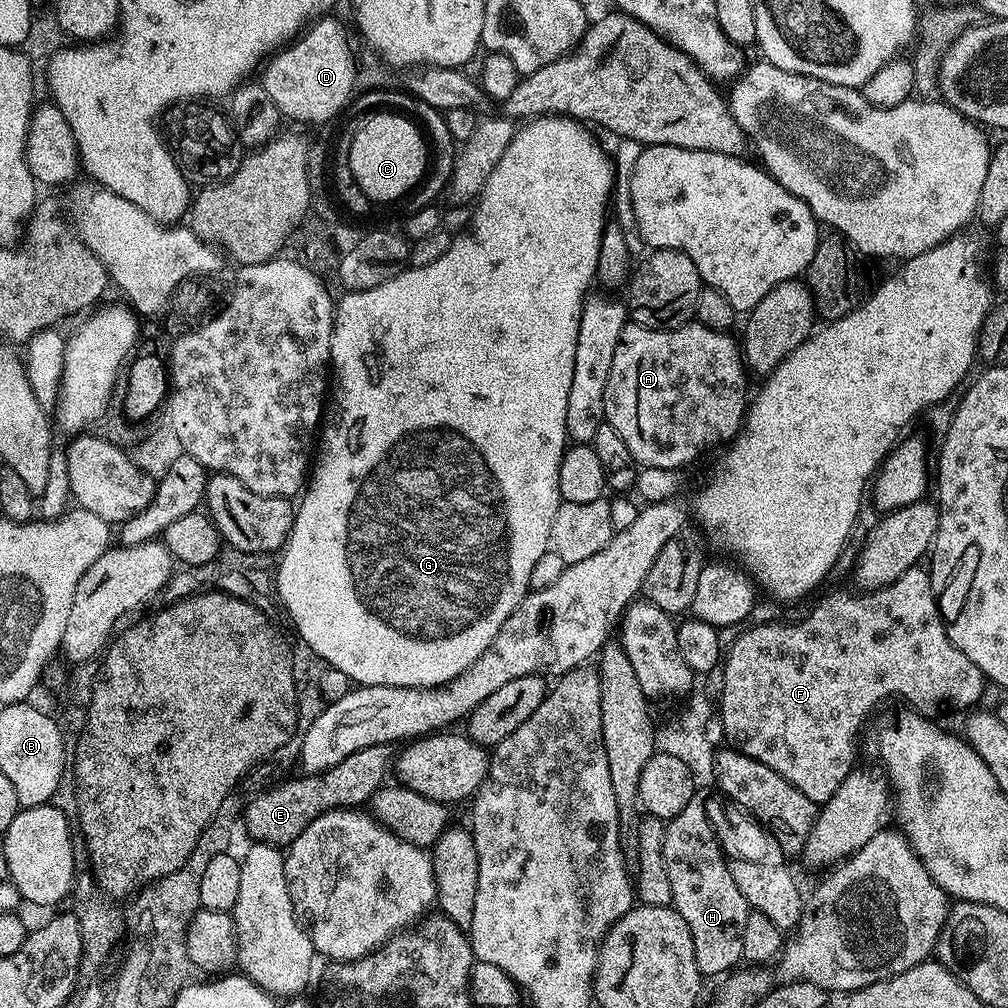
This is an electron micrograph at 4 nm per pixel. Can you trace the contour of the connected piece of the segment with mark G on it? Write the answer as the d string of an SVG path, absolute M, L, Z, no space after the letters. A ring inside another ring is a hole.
M549 114L529 119L523 126L517 127L512 135L510 146L506 146L506 154L502 154L502 159L498 161L498 166L494 166L494 174L486 178L486 186L482 186L480 195L475 201L476 209L472 212L472 221L468 224L468 232L464 232L459 237L453 239L452 245L438 258L438 262L430 262L430 266L421 268L405 267L403 272L399 272L394 278L382 282L382 286L374 286L366 290L345 291L341 300L337 299L332 313L332 341L330 342L330 399L326 404L326 411L322 416L322 423L318 429L318 451L314 456L314 463L310 468L310 475L306 481L306 491L299 497L300 508L295 509L292 518L292 532L288 535L288 540L279 553L280 569L275 569L276 591L280 594L280 603L283 604L288 619L291 620L296 633L306 641L309 648L320 655L329 668L342 670L342 674L348 676L349 681L360 686L377 684L378 686L394 686L395 688L437 688L440 684L450 682L458 678L471 664L494 642L498 630L502 630L502 622L514 614L514 610L522 603L524 597L528 595L530 589L530 570L534 570L534 565L538 563L538 558L549 551L550 526L554 526L554 514L558 514L561 506L560 491L558 490L558 466L564 457L564 447L569 443L568 431L566 430L566 418L562 414L556 416L535 416L532 412L524 412L524 408L531 406L535 400L540 400L543 396L557 396L563 398L570 394L570 382L574 378L574 350L578 346L578 326L582 318L584 302L590 295L592 282L597 279L596 267L600 257L600 247L602 246L602 234L604 225L610 220L610 201L614 196L614 185L618 179L618 173L612 169L612 160L604 153L604 148L587 132L585 125L581 121L573 120L571 116L557 116Z

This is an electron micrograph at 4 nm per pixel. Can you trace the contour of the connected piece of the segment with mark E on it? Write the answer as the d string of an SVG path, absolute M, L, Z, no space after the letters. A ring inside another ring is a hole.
M393 745L366 746L366 750L358 750L354 754L350 754L350 758L342 758L342 762L338 762L338 766L332 766L328 771L302 774L300 778L294 778L258 795L249 806L247 803L242 820L245 820L246 830L252 836L250 838L253 841L287 846L314 818L320 817L324 812L334 808L356 808L367 805L371 801L372 795L384 787L393 768Z

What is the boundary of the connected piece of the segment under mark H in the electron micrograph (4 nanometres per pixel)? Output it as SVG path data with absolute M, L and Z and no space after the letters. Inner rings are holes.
M692 796L685 808L665 823L662 858L666 858L666 875L670 877L671 907L682 914L686 926L690 926L694 962L698 962L701 977L723 977L744 960L742 930L750 909L730 874L728 860L710 826L707 803L702 796Z

